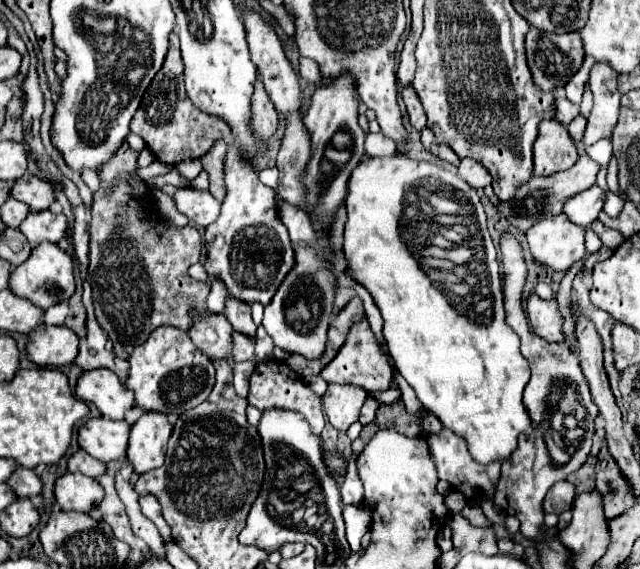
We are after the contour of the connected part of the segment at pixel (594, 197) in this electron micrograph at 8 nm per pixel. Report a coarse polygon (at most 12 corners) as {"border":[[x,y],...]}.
{"border":[[599,185],[577,193],[563,213],[589,227],[605,205]]}

